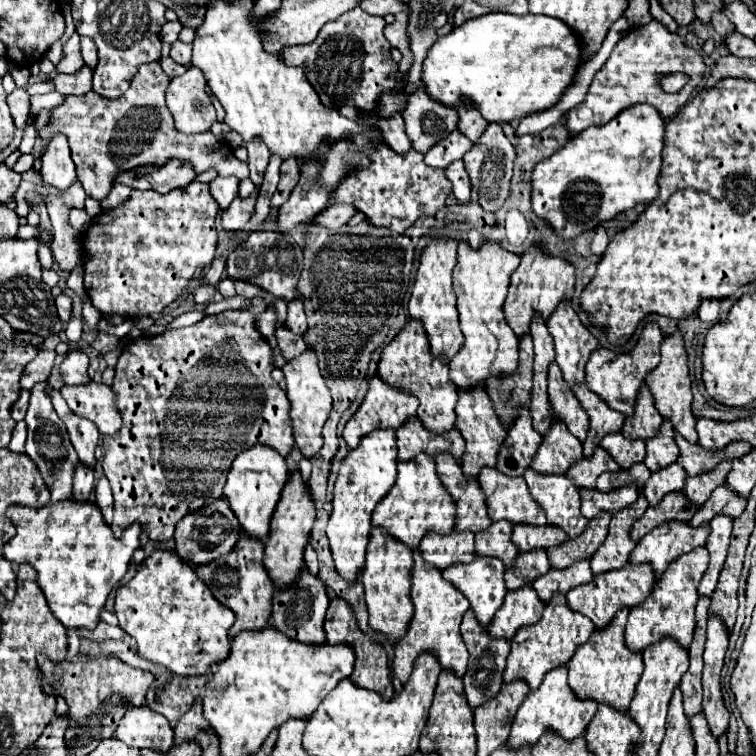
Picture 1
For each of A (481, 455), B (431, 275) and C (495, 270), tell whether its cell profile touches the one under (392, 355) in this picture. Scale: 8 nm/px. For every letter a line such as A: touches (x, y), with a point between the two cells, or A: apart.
A: touches (454, 410)
B: touches (427, 340)
C: touches (450, 380)

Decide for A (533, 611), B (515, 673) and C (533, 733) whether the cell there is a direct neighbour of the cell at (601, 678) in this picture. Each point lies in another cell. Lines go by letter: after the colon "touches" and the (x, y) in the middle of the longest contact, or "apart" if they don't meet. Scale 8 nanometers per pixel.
A: apart
B: touches (580, 646)
C: touches (575, 694)

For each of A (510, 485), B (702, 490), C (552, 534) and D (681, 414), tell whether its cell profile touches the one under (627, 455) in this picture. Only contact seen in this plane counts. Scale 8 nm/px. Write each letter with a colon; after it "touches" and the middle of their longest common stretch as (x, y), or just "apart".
A: apart
B: apart
C: apart
D: apart

